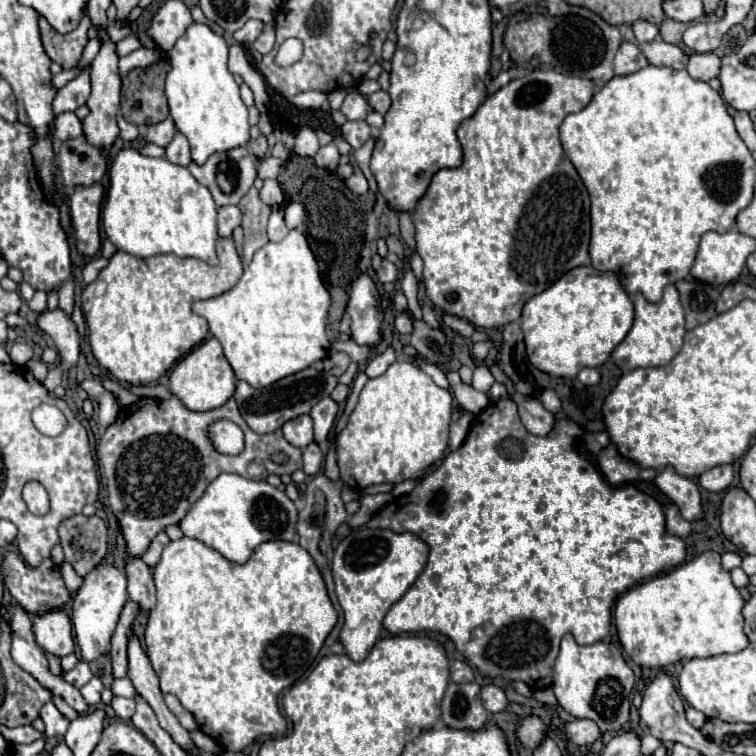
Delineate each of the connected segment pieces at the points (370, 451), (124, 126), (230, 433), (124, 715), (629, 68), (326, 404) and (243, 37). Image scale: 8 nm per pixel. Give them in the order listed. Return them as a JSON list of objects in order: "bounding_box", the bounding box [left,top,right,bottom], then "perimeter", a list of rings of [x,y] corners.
[{"bounding_box":[337,362,453,490],"perimeter":[[[393,362],[383,376],[371,378],[359,394],[359,402],[351,412],[347,426],[337,434],[337,464],[341,482],[353,490],[363,490],[371,484],[399,484],[401,480],[421,478],[447,450],[449,422],[453,410],[453,396],[449,390],[439,388],[413,362]]]},{"bounding_box":[117,116,137,140],"perimeter":[[[121,116],[117,118],[117,124],[119,124],[119,130],[121,130],[121,138],[123,140],[135,140],[137,138],[137,126],[135,124],[129,124],[129,122],[125,122]]]},{"bounding_box":[209,420,243,454],"perimeter":[[[221,420],[221,422],[215,422],[211,428],[209,428],[209,436],[213,440],[213,444],[217,446],[219,452],[225,452],[225,454],[237,454],[241,452],[243,448],[243,432],[237,424],[233,422],[227,422],[227,420]]]},{"bounding_box":[111,696,135,720],"perimeter":[[[113,696],[111,700],[111,708],[115,710],[115,714],[121,718],[121,720],[129,720],[135,712],[135,702],[131,698],[123,698],[123,696]]]},{"bounding_box":[615,42,647,76],"perimeter":[[[623,42],[615,54],[615,74],[617,76],[633,74],[645,66],[647,66],[647,60],[641,54],[641,50],[631,42]]]},{"bounding_box":[311,396,339,442],"perimeter":[[[329,396],[319,400],[311,408],[311,418],[313,418],[313,424],[315,424],[315,442],[323,442],[323,440],[329,438],[333,424],[335,424],[335,418],[337,418],[337,412],[339,412],[339,406]]]},{"bounding_box":[233,20,263,44],"perimeter":[[[249,20],[243,28],[239,28],[233,38],[239,42],[239,44],[251,44],[263,30],[263,22],[261,20]]]}]

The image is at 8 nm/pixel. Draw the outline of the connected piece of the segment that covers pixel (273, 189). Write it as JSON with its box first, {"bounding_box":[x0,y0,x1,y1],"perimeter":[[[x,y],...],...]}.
{"bounding_box":[259,180,283,208],"perimeter":[[[265,180],[265,182],[263,182],[263,188],[259,190],[259,196],[261,196],[261,200],[263,200],[267,206],[271,206],[271,208],[283,206],[283,192],[281,192],[277,180]]]}

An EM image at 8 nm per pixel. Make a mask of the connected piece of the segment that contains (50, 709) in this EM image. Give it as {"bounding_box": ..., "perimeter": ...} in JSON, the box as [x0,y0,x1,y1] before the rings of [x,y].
{"bounding_box":[41,702,69,738],"perimeter":[[[47,702],[41,708],[41,718],[45,722],[45,736],[47,738],[61,738],[67,732],[69,720],[55,708],[53,702]]]}

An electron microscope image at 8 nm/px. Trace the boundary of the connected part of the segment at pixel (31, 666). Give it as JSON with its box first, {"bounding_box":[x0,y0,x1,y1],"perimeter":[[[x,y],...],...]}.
{"bounding_box":[7,602,89,714],"perimeter":[[[17,602],[9,604],[7,610],[11,614],[11,634],[13,634],[11,654],[13,654],[13,660],[21,668],[25,668],[31,676],[35,676],[55,696],[61,696],[79,714],[87,714],[89,706],[83,700],[81,692],[77,688],[73,688],[71,684],[67,684],[65,680],[61,680],[61,676],[53,676],[49,672],[47,660],[45,660],[45,652],[35,642],[35,634],[33,634],[33,624],[31,624],[29,612]]]}

